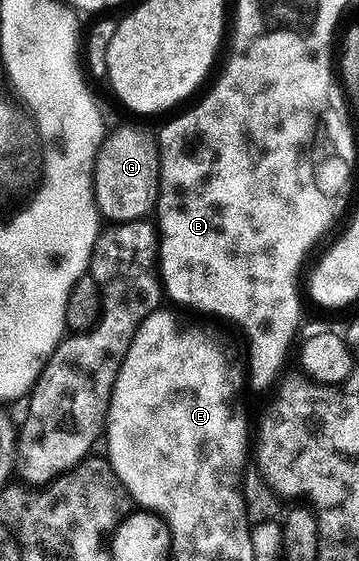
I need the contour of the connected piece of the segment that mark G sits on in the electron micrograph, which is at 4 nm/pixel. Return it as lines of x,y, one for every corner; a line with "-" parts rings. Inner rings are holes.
117,127
108,132
93,162
93,200
97,202
100,218
113,223
130,223
145,219
157,206
157,189
161,185
161,165
154,144
137,127

